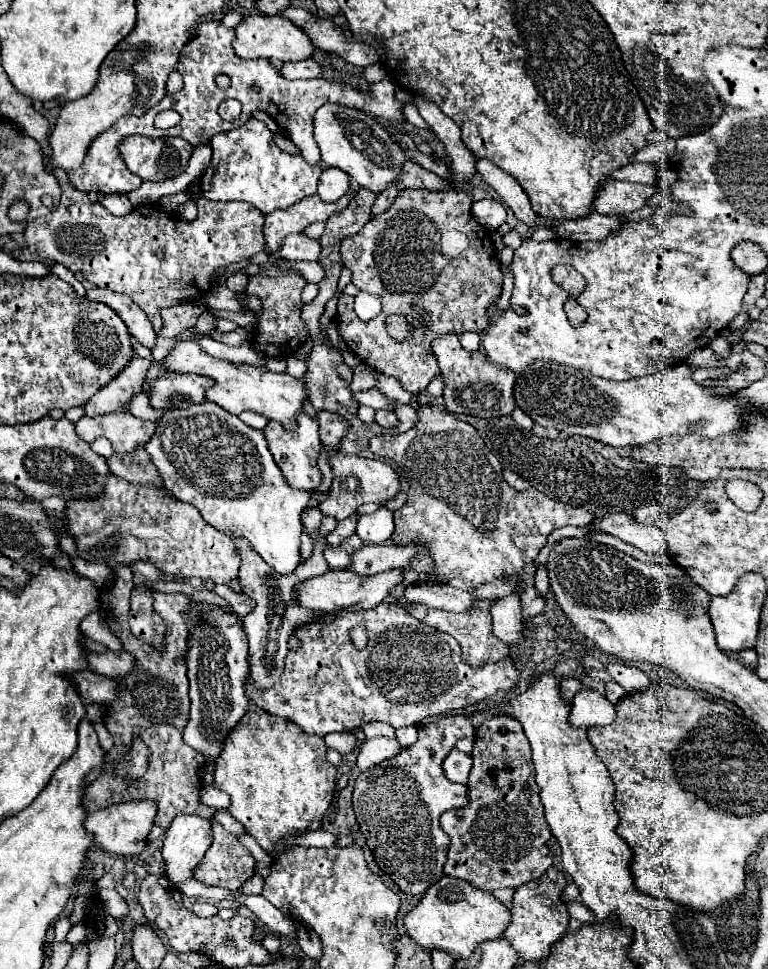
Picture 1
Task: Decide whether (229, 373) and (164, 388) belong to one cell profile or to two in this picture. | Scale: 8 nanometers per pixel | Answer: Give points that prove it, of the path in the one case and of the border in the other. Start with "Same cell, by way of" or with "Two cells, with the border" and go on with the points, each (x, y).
Two cells, with the border (169, 371), (180, 374), (203, 374), (204, 376), (213, 378), (215, 380), (215, 384), (214, 387), (211, 387), (206, 392), (206, 401)

